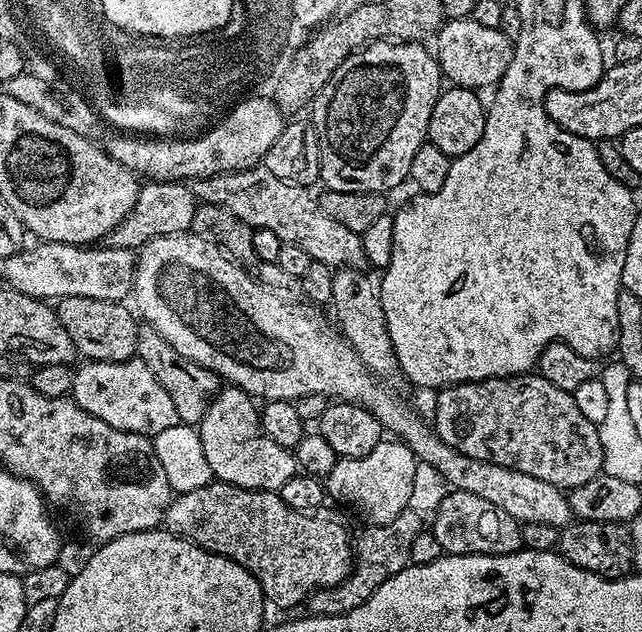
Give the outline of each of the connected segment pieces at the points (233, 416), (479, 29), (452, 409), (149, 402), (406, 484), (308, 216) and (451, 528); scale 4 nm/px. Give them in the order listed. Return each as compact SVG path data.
M232 385L221 387L208 404L198 425L206 462L213 477L224 484L260 491L279 491L283 482L297 473L295 455L278 446L261 428L260 413L253 397Z
M470 18L462 20L445 19L440 31L435 33L436 48L434 55L445 81L457 88L473 90L491 89L499 84L506 74L506 66L510 66L510 58L514 47L513 41L506 38L498 28L481 26Z
M539 374L495 376L489 380L452 384L448 388L439 389L435 396L436 433L442 442L470 458L522 470L522 474L542 478L542 482L550 482L565 490L582 486L604 471L599 427L578 410L573 393L558 390L554 382L546 382L546 378Z
M133 358L122 362L90 360L81 365L80 369L77 367L72 373L70 399L78 406L82 406L82 410L86 410L86 414L94 414L94 418L102 418L102 422L106 422L106 426L114 426L118 430L155 438L158 434L162 434L162 430L170 430L170 426L181 423L178 412L174 410L174 402L166 394L166 390L162 390L162 384L158 382L158 378L154 378L154 374L150 374L146 362Z
M384 438L370 454L361 460L337 459L334 470L326 478L329 497L361 508L372 522L383 522L398 518L398 514L409 511L410 490L414 490L414 470L417 458L405 444L396 438Z
M263 166L241 168L238 172L223 172L217 176L193 180L190 187L193 197L199 203L222 206L222 210L238 214L238 218L242 218L242 222L246 222L251 228L274 230L283 244L293 244L306 250L312 260L322 262L334 270L365 267L359 232L334 222L334 218L326 218L317 197L311 196L307 187L282 182L282 178L274 178L274 174L270 174L270 170Z
M449 491L448 496L442 498L431 520L430 531L434 538L438 538L438 546L442 546L444 553L449 556L509 556L511 552L519 552L524 548L520 521L510 518L506 510L498 510L498 506L486 502L486 498L477 498L475 494Z

